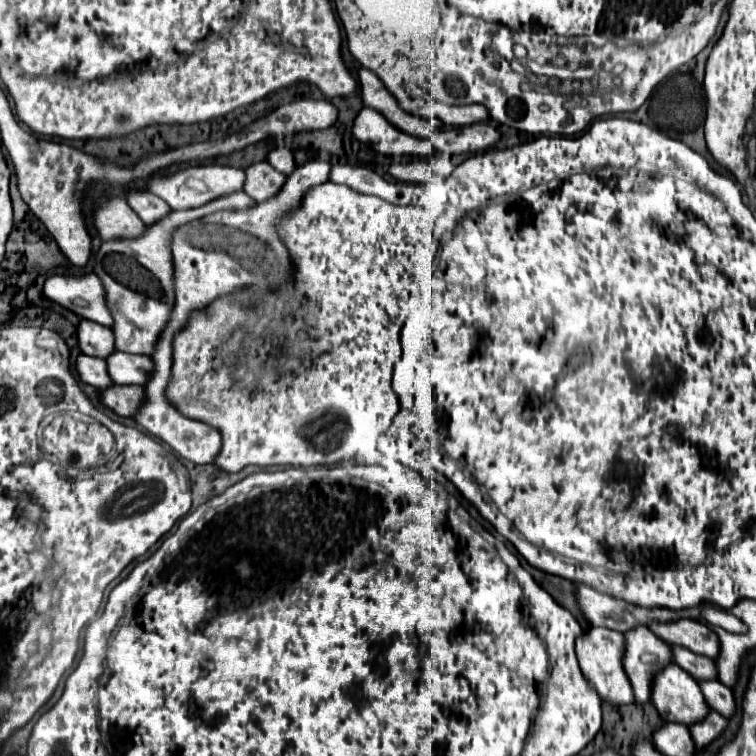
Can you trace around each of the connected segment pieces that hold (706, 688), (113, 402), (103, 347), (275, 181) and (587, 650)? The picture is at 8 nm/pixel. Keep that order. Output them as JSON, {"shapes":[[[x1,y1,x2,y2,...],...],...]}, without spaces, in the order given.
{"shapes":[[[707,680,707,682,699,682,701,690,703,690,703,696,707,700,707,704,723,714,725,718,731,718,735,714,735,698,733,698,733,692,731,688,723,686,721,682,717,680]],[[111,386,103,394,103,402,119,416,133,418,145,400,145,388,141,386]],[[81,320,77,328,77,338,79,346,87,356,95,358,107,358,107,354,115,352,115,336,109,328,99,326,97,322,91,320]],[[267,162,249,166,245,174,247,174,245,192,255,200,267,200,271,198,271,194,277,194,279,186,283,186,283,178,287,178]],[[589,628,583,638,577,638,577,658,583,676,597,688,601,700,611,704,635,702,631,682,627,682,627,674,623,674,623,634,611,628]]]}

